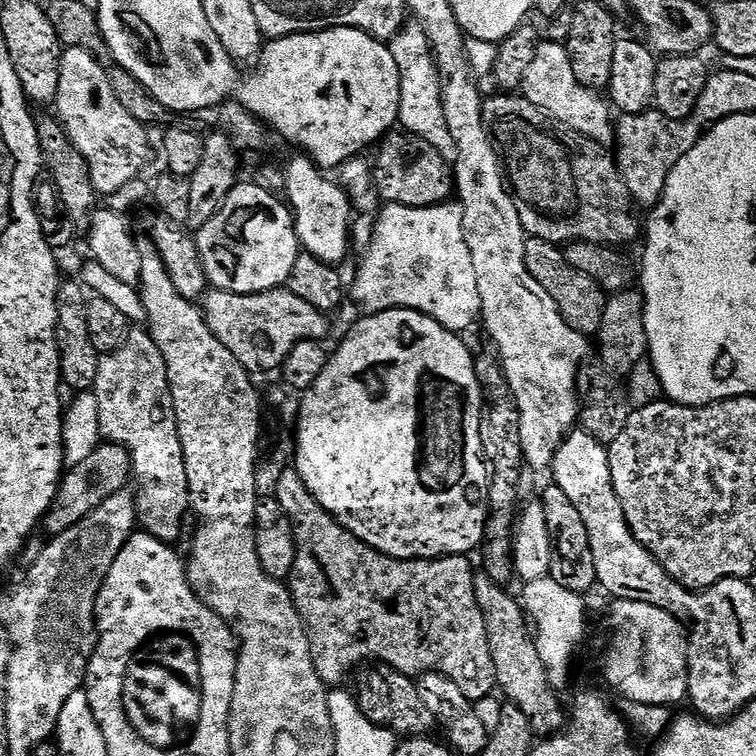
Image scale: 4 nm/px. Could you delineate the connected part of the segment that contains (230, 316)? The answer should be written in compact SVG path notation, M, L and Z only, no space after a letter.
M287 286L271 288L265 292L251 292L250 294L238 294L237 292L227 292L221 288L209 290L202 297L202 311L204 321L208 326L214 338L238 358L238 362L244 367L249 374L256 372L272 372L283 369L286 354L298 346L300 340L318 340L323 341L324 335L328 332L329 317L320 312L310 302L305 302L303 298L298 298Z

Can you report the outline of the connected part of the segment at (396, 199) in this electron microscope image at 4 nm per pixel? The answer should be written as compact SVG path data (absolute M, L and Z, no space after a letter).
M393 130L384 137L379 148L380 153L376 156L376 169L371 169L370 176L372 180L373 178L376 179L374 188L381 201L410 206L411 208L429 208L435 204L447 204L453 199L453 165L449 161L444 160L442 154L438 150L434 150L434 146L430 146L430 142L426 142L422 138L418 138L403 130Z

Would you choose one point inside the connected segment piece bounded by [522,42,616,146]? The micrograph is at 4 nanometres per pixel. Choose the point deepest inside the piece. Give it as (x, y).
(550, 83)

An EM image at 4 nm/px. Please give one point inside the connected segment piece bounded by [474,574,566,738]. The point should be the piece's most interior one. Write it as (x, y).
(520, 673)

